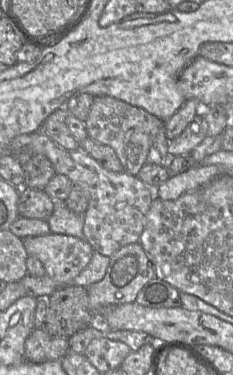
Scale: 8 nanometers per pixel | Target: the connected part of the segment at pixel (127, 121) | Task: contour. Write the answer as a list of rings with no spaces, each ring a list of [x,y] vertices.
[[[93,96],[89,115],[85,120],[87,136],[91,139],[112,147],[123,167],[123,171],[136,176],[142,166],[147,163],[147,157],[154,139],[165,121],[110,96]]]

